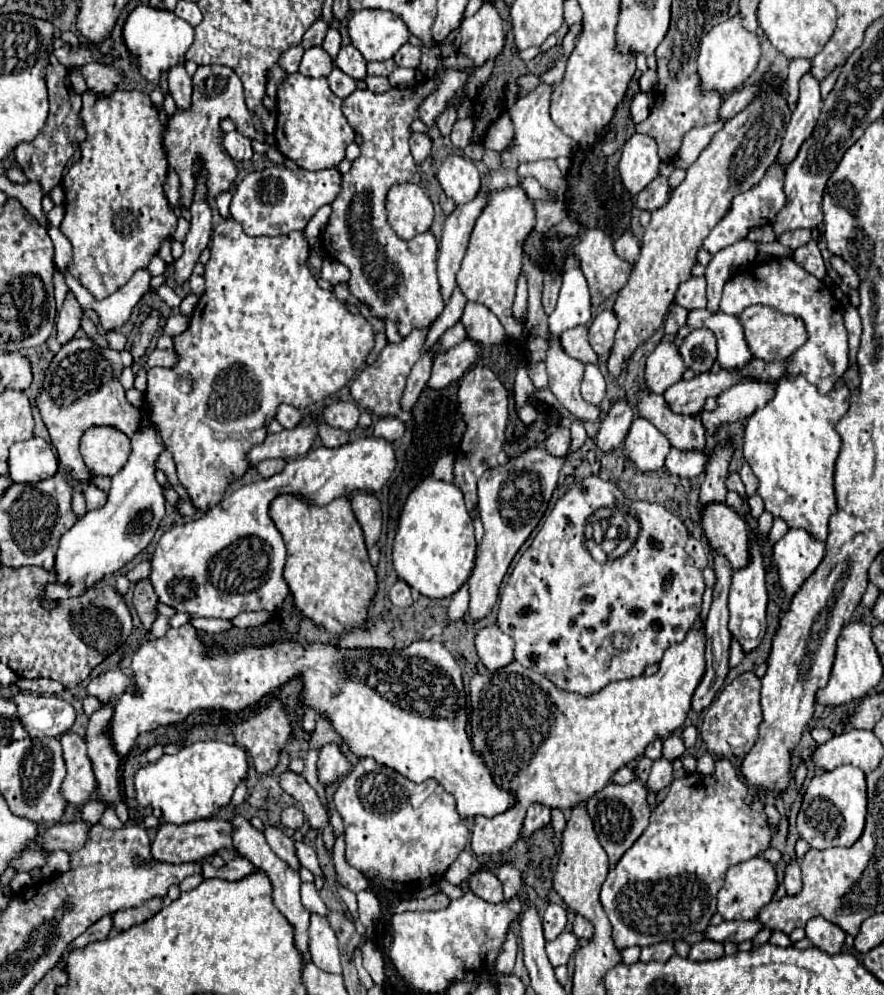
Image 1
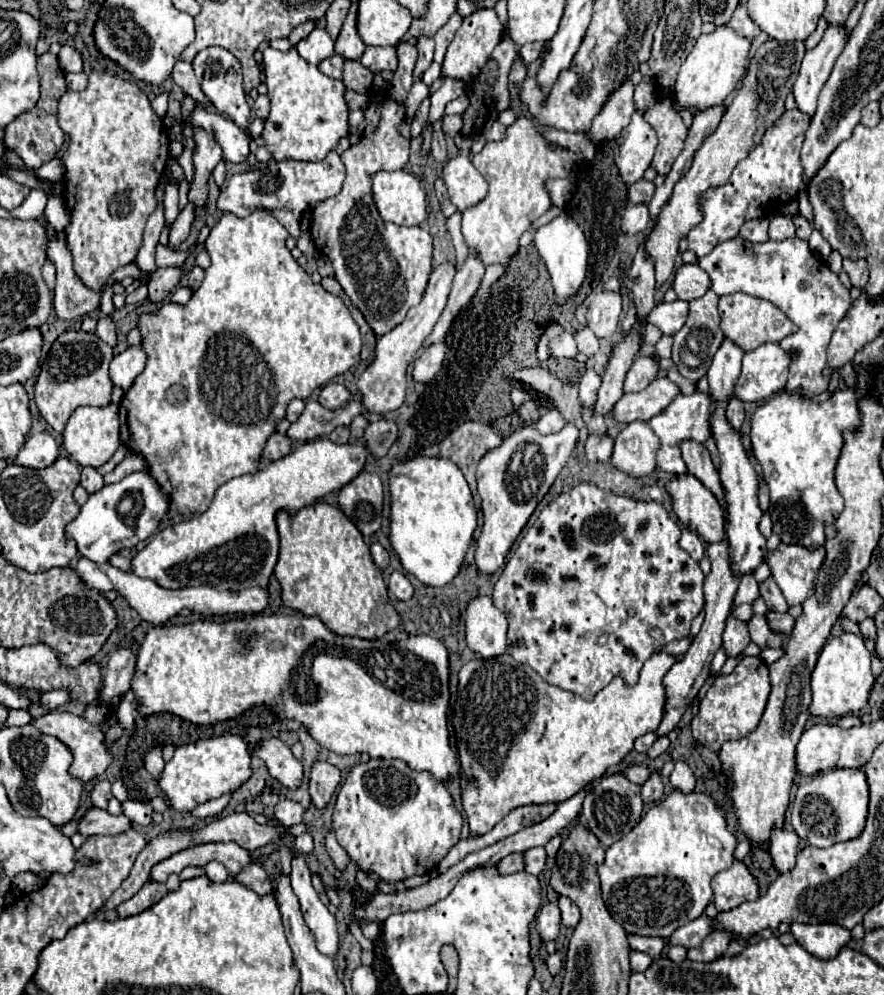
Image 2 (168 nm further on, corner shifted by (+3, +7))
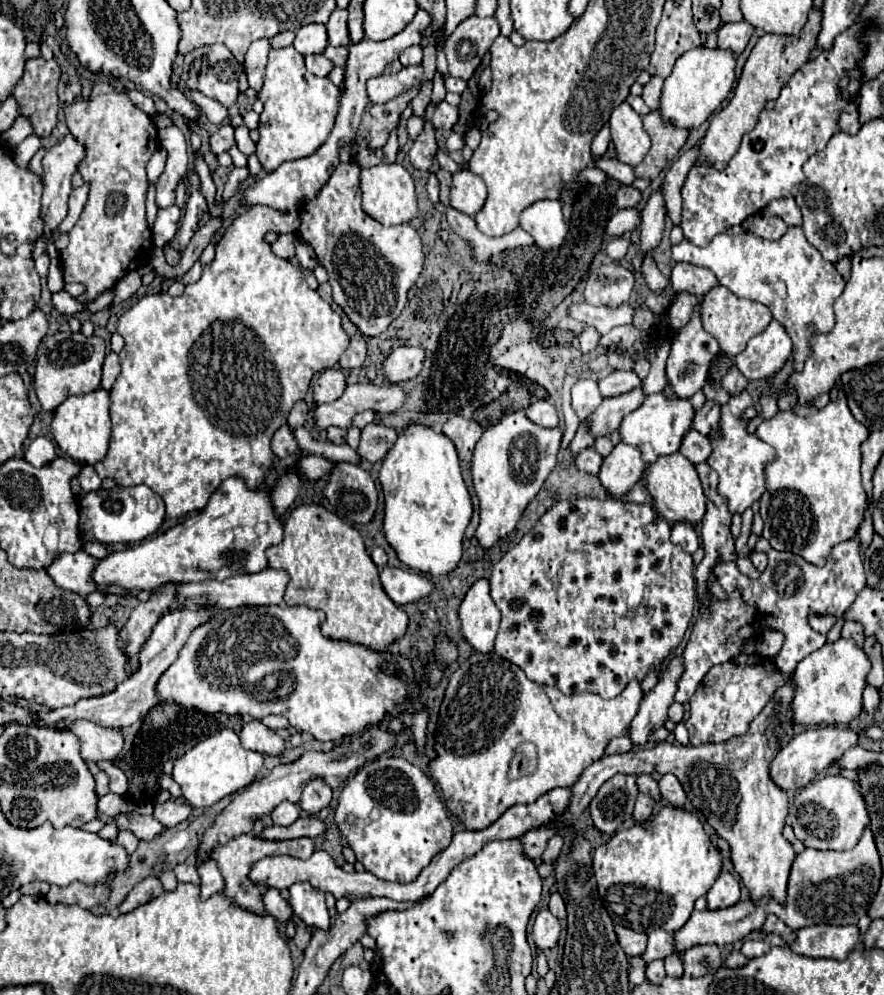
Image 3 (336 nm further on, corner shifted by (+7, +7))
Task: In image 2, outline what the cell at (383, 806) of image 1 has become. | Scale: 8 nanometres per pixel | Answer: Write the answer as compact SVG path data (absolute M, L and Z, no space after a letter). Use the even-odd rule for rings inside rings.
M367 760L361 762L345 778L333 812L333 830L337 842L349 858L367 872L377 874L385 882L403 882L411 876L429 874L459 842L463 816L455 808L453 798L443 782L429 772L415 772L401 760Z

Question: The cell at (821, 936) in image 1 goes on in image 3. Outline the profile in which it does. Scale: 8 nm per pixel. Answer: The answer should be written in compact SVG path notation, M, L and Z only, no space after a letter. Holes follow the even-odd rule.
M809 926L795 932L797 938L789 946L795 954L803 954L807 958L835 958L845 960L849 952L859 944L859 928L857 926Z

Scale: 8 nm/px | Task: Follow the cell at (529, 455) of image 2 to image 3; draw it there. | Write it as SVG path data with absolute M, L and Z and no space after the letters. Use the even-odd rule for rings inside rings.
M509 412L497 424L485 428L473 452L473 488L479 498L481 522L477 540L483 548L491 548L499 538L507 536L525 506L537 496L543 480L557 464L557 452L563 432L559 428L543 428L533 424L525 412Z

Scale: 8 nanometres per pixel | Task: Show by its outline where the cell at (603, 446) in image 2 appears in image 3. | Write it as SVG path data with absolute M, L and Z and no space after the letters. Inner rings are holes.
M585 448L583 452L579 452L579 456L575 456L577 468L587 474L597 474L601 468L601 462L603 458L595 452L595 448Z

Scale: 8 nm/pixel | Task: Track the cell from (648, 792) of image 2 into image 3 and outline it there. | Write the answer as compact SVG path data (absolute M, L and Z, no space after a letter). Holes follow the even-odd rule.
M639 794L637 802L635 802L635 812L633 812L635 822L645 822L645 820L649 820L651 814L653 814L653 806L655 806L655 800L651 800L651 796Z

